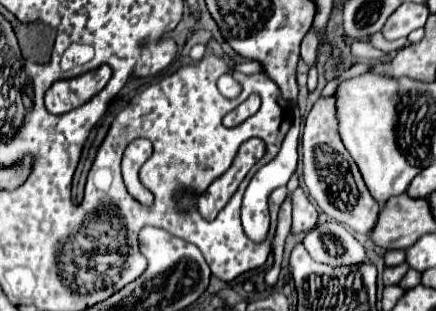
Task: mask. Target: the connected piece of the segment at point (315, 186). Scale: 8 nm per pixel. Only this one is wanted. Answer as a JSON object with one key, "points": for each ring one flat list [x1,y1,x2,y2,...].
{"points":[[317,99,311,113,305,119,303,129,303,181,309,189,309,195,315,199,319,209,331,219,349,225,357,233,369,233,381,211,379,201,375,201,347,149,341,145,335,119,335,99]]}

